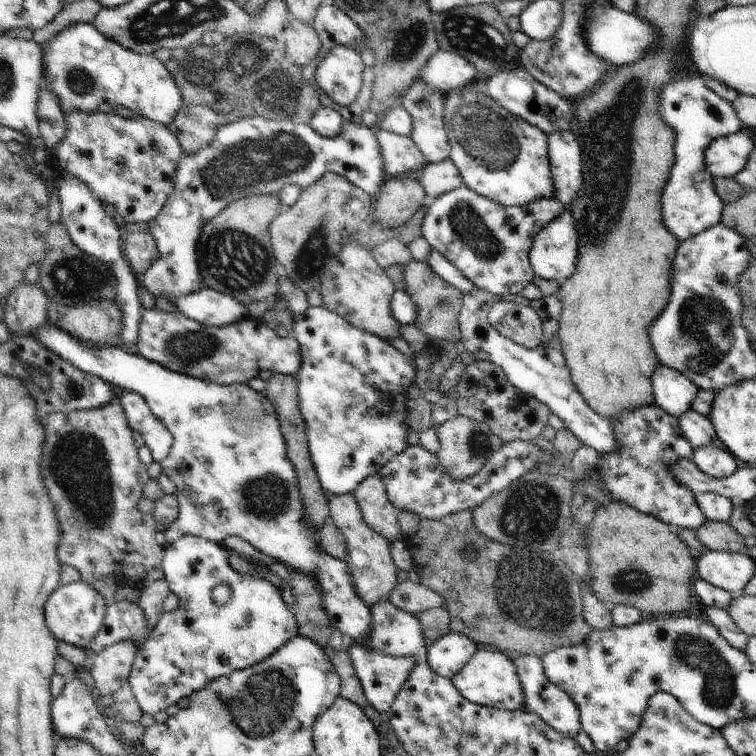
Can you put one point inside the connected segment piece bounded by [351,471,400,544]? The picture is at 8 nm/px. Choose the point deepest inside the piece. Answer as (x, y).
(381, 515)

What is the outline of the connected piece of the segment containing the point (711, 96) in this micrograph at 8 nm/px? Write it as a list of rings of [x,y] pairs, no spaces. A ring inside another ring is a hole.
[[[690,76],[686,80],[672,80],[664,90],[662,90],[662,100],[660,100],[660,112],[664,122],[674,130],[675,133],[675,160],[672,170],[670,170],[670,180],[664,188],[662,196],[662,218],[664,226],[680,240],[686,241],[708,228],[713,228],[721,222],[725,203],[716,193],[714,177],[706,169],[705,151],[708,146],[722,136],[730,135],[733,132],[743,130],[743,122],[738,118],[733,104],[728,100],[721,98],[716,92],[713,92],[704,82],[704,76]]]

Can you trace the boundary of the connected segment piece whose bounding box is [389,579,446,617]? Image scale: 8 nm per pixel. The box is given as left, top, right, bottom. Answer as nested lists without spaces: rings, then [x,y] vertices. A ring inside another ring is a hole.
[[[409,579],[402,584],[396,584],[389,602],[417,617],[425,611],[446,605],[446,600],[440,594],[433,592],[420,582],[412,582]]]

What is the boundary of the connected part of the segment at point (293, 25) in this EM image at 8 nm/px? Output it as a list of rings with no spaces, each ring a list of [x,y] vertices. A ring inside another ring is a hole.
[[[290,19],[284,30],[286,36],[286,55],[297,66],[306,67],[321,48],[316,30],[307,23],[297,19]]]

